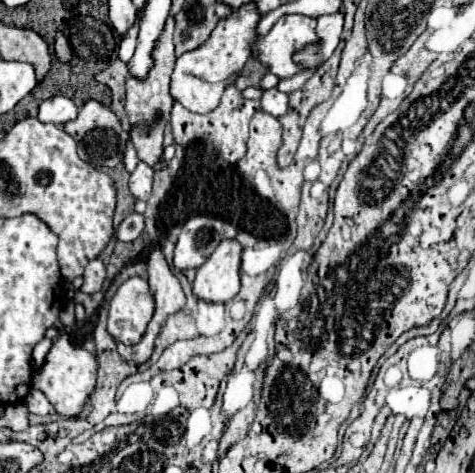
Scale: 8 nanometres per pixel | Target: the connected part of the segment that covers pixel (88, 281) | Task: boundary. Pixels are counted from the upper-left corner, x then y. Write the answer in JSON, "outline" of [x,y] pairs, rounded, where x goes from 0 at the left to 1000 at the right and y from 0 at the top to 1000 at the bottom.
{"outline":[[[213,543],[187,552],[187,560],[179,564],[179,577],[175,577],[175,607],[171,615],[179,619],[204,619],[217,603],[217,590],[221,590],[221,556],[213,552]]]}

